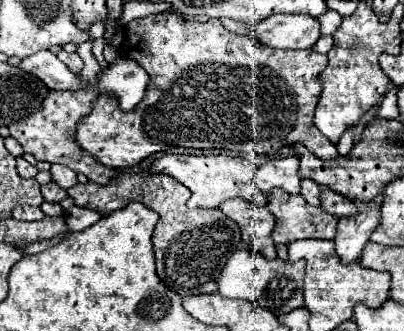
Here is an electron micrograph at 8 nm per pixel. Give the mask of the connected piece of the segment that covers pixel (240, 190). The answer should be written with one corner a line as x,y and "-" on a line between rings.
163,155
159,157
153,167
153,173
167,173
181,181
187,189
191,189
191,199
187,201
189,207
219,207
223,201
233,197
243,197
259,207
267,205
267,197
255,187
255,167
245,157
231,157
231,155

